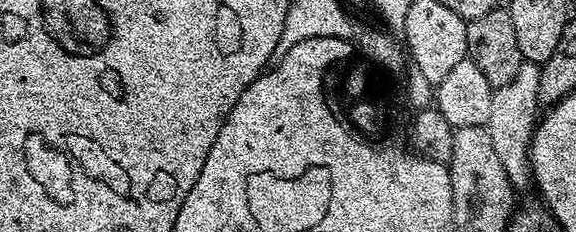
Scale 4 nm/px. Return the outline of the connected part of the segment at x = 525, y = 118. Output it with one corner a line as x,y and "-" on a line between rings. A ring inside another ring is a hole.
531,62
521,65
514,81
493,91
492,110
486,123
496,156
500,160
505,175
507,175
514,192
521,193
531,189
533,178
531,175
531,141
535,133
535,126
539,122
541,106
537,95
540,86
541,67

